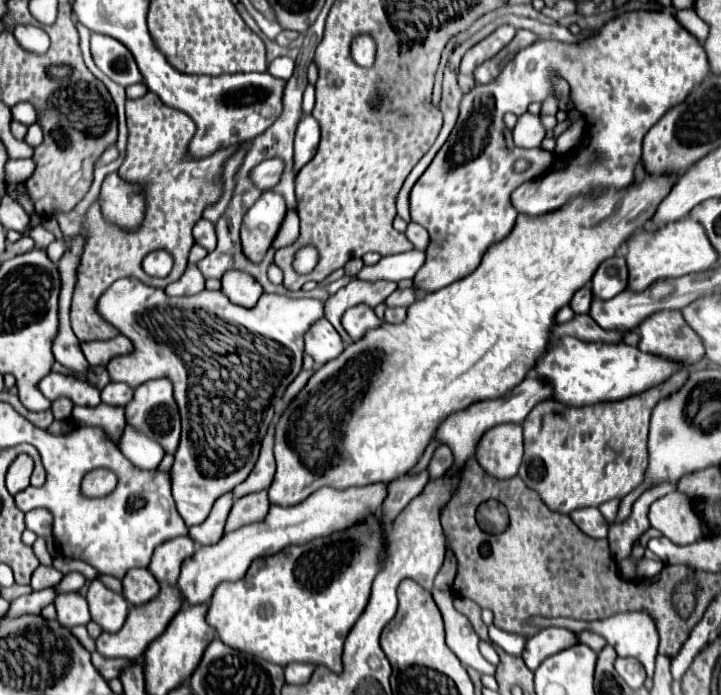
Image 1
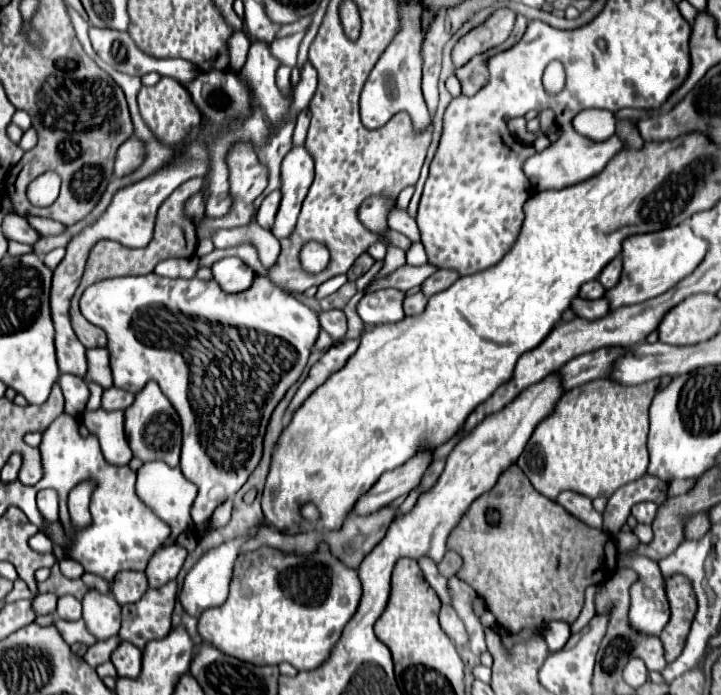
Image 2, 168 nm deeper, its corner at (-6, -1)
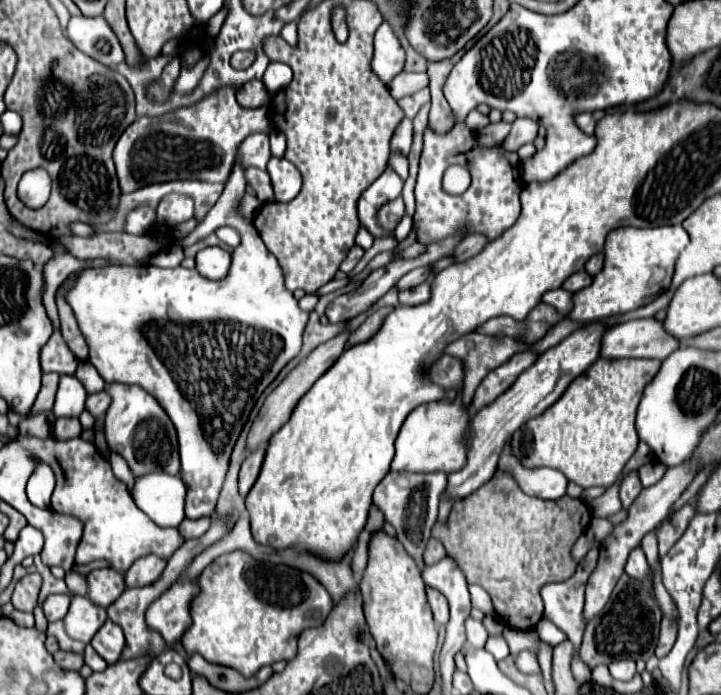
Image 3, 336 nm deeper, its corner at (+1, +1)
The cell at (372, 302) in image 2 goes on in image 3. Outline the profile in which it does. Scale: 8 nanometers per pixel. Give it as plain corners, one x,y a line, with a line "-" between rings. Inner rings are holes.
430,266
414,268
406,276
402,276
396,286
398,286
398,290
406,290
406,288
414,288
414,286
426,282
426,280
432,280
432,278
434,278
434,274
432,274
432,268

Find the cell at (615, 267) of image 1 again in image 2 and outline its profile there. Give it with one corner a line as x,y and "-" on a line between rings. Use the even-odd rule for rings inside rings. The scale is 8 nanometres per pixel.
615,258
613,262
609,262
609,266
605,266
605,270
599,274
597,280
605,286
605,290
611,290
619,284
621,272
623,272
623,262
621,262
621,258

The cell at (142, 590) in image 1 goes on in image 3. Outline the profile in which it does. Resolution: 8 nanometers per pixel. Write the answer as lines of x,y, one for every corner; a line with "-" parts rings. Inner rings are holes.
100,568
100,570
92,570
86,576
88,582
88,598
102,608
108,608
124,590
124,576
118,574
112,568

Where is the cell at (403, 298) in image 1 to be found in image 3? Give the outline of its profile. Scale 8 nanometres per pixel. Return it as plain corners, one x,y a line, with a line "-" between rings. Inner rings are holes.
478,232
468,234
468,236
458,244
458,248
456,248
456,252
454,252
456,262
464,262
464,260
476,256
476,254
486,246
486,242
488,242
488,238
486,238
484,234
478,234

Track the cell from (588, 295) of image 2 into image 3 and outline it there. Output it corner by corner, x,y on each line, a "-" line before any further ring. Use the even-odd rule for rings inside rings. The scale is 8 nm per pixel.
580,270
580,272
574,272
574,276
570,276
570,278
562,284
562,288
566,288
568,292
578,292
578,290
590,286
590,282
592,282
592,276
590,276
586,270

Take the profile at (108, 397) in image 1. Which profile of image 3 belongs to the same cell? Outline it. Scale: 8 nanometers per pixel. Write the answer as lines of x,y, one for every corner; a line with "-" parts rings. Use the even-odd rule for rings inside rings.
98,392
98,394
90,394
86,400
86,410
98,418
106,414
106,408
110,406
110,396
106,396
106,392

